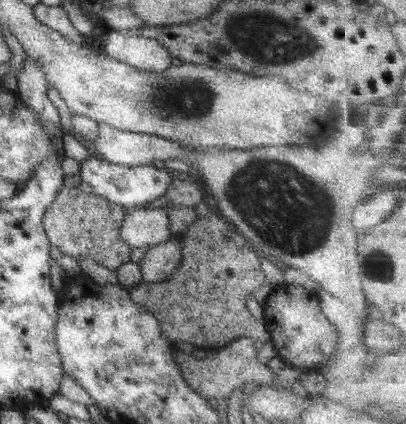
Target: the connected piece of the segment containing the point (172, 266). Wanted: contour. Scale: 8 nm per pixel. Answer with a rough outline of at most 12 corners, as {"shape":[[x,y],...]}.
{"shape":[[180,242],[148,247],[137,262],[144,282],[173,279],[180,265]]}

